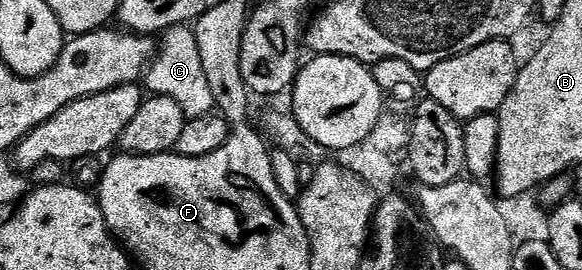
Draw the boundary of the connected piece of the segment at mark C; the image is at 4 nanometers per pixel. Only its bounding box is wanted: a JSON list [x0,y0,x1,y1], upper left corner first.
[145,25,215,118]

